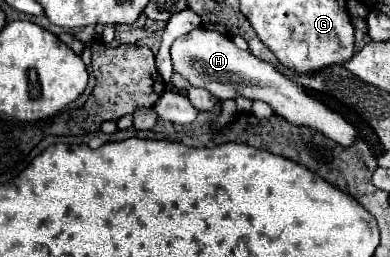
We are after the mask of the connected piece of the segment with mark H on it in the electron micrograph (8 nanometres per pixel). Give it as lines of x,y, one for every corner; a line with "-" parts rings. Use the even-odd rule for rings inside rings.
196,28
176,38
170,48
170,56
172,56
174,72
186,78
190,86
206,88
218,100
228,100
238,96
246,96
250,100
262,100
270,104
272,110
292,126
312,128
340,146
352,146
358,140
358,132
348,120
344,120
340,114
330,110
318,98
310,96
300,84
274,70
272,64
258,60
254,54
236,48
230,38
226,38
216,30

